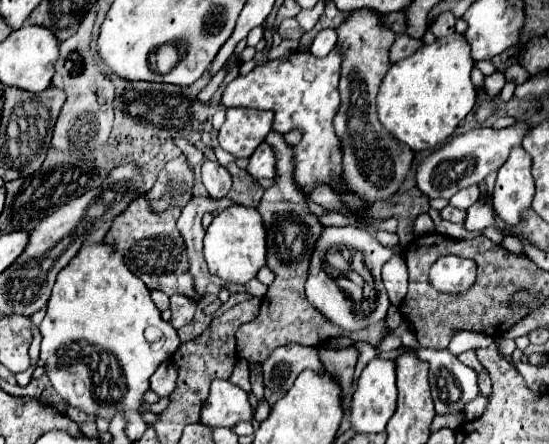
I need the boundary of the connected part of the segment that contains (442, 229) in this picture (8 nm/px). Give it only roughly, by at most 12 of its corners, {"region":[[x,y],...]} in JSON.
{"region":[[439,211],[428,214],[441,235],[455,239],[471,239],[482,231],[469,232],[462,224],[443,221]]}

